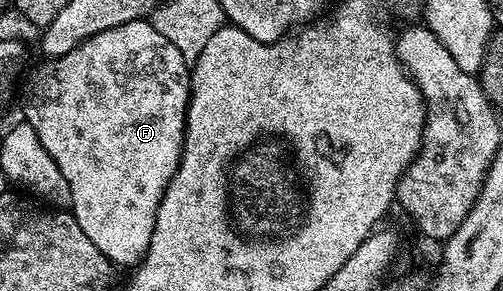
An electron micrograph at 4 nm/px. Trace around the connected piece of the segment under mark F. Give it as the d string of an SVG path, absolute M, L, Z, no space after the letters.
M145 19L122 23L118 27L110 27L93 37L88 37L75 53L64 56L59 65L60 69L54 70L53 73L38 74L25 87L23 120L30 127L34 127L38 139L46 147L46 151L50 151L50 157L54 159L54 163L58 163L62 175L66 175L66 183L72 196L70 212L74 215L78 227L82 227L86 239L90 239L90 243L94 243L94 247L98 247L98 251L102 251L102 255L106 255L113 266L135 266L144 258L144 252L150 247L160 200L174 171L180 165L180 153L184 150L184 122L188 120L188 96L192 93L190 63L184 58L182 51L178 51L178 47L174 47L174 43L170 43L170 39L162 35L162 31L153 27L151 20Z

